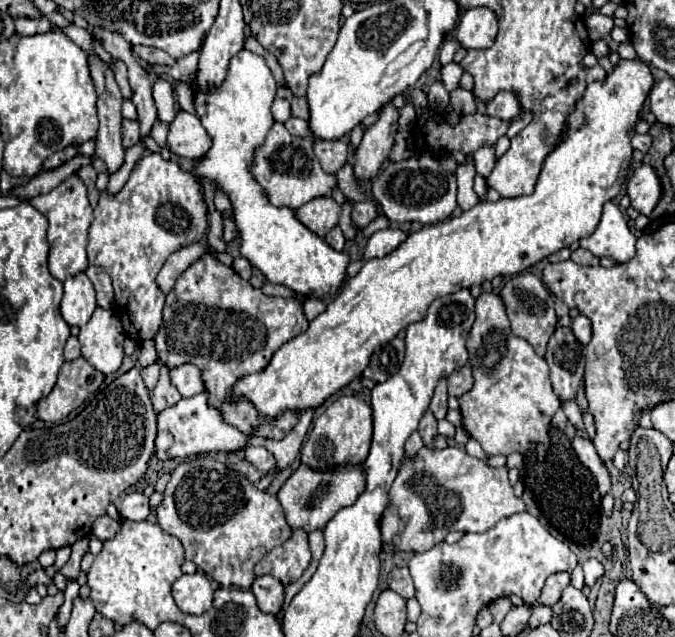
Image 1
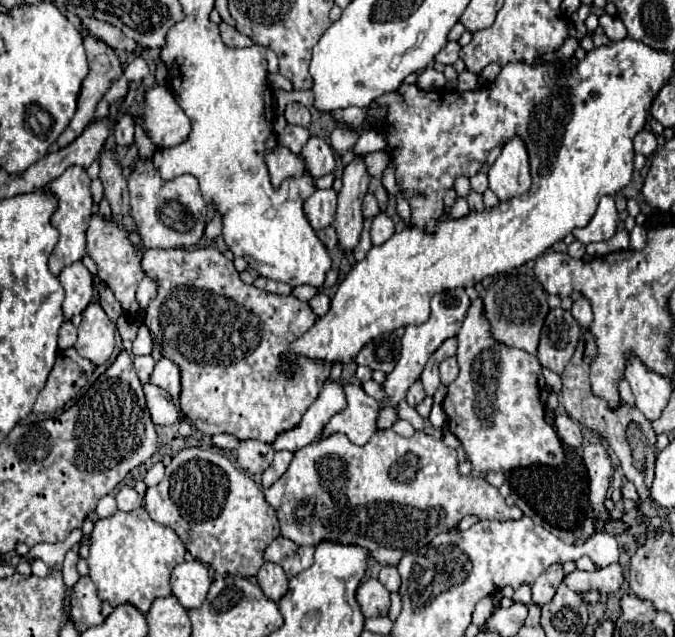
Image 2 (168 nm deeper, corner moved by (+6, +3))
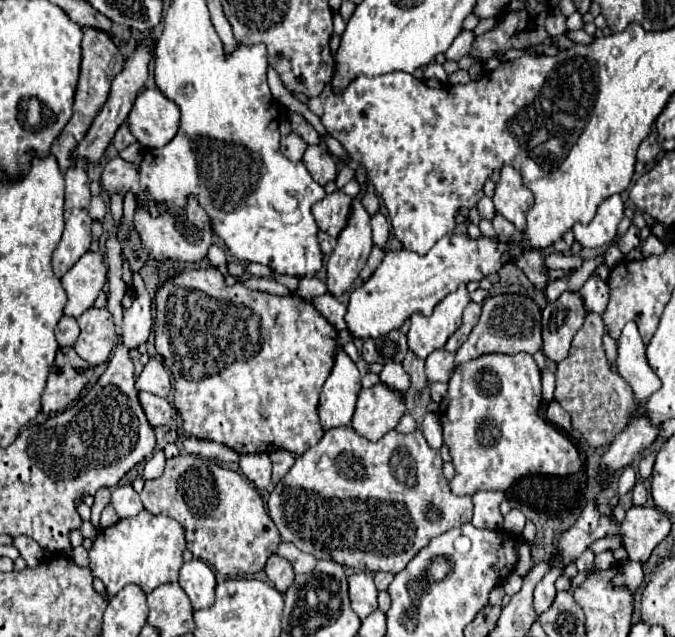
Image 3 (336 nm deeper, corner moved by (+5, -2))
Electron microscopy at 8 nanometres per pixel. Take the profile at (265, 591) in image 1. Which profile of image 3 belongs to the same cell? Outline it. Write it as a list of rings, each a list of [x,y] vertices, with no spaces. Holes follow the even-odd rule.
[[[272,554],[266,562],[266,574],[270,578],[270,582],[276,586],[278,592],[286,592],[288,586],[294,582],[294,570],[292,570],[292,564],[278,556],[278,554]]]

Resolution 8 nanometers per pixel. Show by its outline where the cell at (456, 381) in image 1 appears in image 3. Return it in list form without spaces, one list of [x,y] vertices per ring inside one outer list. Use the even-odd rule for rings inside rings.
[[[438,348],[426,358],[426,376],[430,382],[448,382],[454,370],[454,354]]]

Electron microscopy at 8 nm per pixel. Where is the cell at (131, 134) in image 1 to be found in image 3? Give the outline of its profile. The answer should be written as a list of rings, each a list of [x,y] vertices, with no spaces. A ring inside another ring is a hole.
[[[122,124],[120,128],[118,128],[118,132],[116,132],[116,136],[114,136],[114,140],[112,140],[112,144],[114,144],[114,148],[120,152],[120,150],[124,150],[124,148],[128,148],[130,144],[134,144],[136,142],[136,138],[132,136],[132,132],[128,130],[128,126],[126,124]]]

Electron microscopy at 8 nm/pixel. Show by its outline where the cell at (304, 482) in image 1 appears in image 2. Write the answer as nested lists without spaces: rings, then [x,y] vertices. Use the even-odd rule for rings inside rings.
[[[387,429],[385,433],[375,433],[363,447],[359,445],[353,445],[345,435],[341,433],[335,433],[327,439],[319,439],[319,441],[313,441],[311,445],[295,451],[295,457],[293,457],[293,463],[291,463],[291,469],[275,481],[273,487],[269,487],[265,491],[265,499],[271,507],[275,507],[277,511],[277,519],[281,523],[281,535],[299,543],[299,545],[317,545],[319,541],[327,539],[327,541],[343,541],[343,543],[355,543],[355,545],[361,545],[361,547],[367,547],[369,549],[369,555],[373,559],[377,559],[379,563],[387,563],[387,565],[397,565],[399,559],[405,555],[405,553],[417,553],[419,549],[423,549],[425,545],[431,543],[431,539],[439,533],[445,533],[445,531],[451,531],[465,515],[475,515],[477,519],[515,519],[521,515],[521,511],[517,507],[509,507],[505,503],[505,499],[501,497],[499,489],[489,485],[483,477],[469,477],[469,475],[461,475],[459,473],[459,459],[457,459],[457,451],[447,447],[441,439],[437,437],[431,437],[427,433],[421,433],[417,431],[413,437],[401,437],[397,435],[393,429]],[[365,507],[365,525],[357,525],[357,529],[349,529],[349,515],[357,509],[363,509]]]

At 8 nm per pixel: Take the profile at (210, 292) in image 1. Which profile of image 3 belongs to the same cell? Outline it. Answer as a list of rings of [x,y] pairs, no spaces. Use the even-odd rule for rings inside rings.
[[[212,266],[198,268],[198,270],[186,268],[184,272],[176,274],[166,284],[162,284],[160,290],[156,292],[154,334],[156,334],[156,352],[164,358],[164,364],[174,378],[174,408],[182,418],[182,428],[186,434],[224,444],[238,454],[266,454],[266,452],[274,452],[274,450],[286,450],[294,458],[300,458],[308,448],[318,444],[320,438],[326,434],[324,428],[320,426],[320,418],[318,418],[318,396],[320,396],[322,384],[326,382],[326,378],[330,376],[330,370],[334,366],[334,354],[338,348],[338,332],[304,298],[300,298],[296,294],[272,296],[272,294],[264,294],[264,292],[254,292],[254,290],[248,290],[242,282],[236,282],[234,286],[226,286],[224,276]]]

